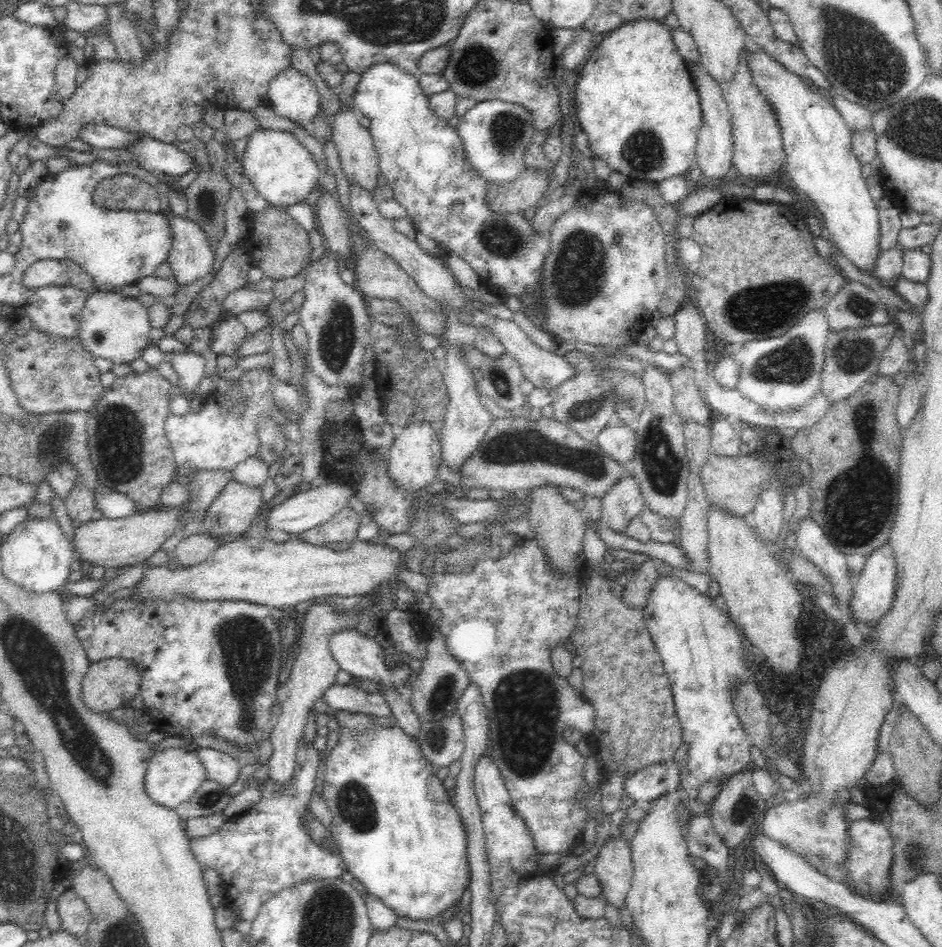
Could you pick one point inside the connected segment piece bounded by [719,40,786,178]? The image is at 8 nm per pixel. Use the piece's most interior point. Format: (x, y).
(758, 151)

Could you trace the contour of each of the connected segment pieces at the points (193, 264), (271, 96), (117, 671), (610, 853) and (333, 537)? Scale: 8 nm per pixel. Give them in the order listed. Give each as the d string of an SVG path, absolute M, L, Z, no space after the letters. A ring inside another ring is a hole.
M170 210L165 217L173 234L167 262L180 286L192 284L192 281L208 275L213 268L215 254L211 243L206 240L201 226L188 215L180 217Z
M292 66L269 82L267 105L278 115L297 126L310 129L320 97L315 84Z
M120 657L93 661L82 680L82 701L96 712L108 712L129 704L139 692L142 675L134 661Z
M624 824L618 826L616 834L607 836L593 859L595 874L602 886L602 900L618 908L625 906L633 878L632 849L630 841L620 837L622 828Z
M351 507L340 510L330 520L322 522L316 528L305 530L297 539L314 546L326 546L331 543L350 543L358 534L360 517Z

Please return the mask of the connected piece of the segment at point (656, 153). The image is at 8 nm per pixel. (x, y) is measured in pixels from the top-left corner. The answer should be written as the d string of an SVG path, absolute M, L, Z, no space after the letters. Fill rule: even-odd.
M639 18L633 21L626 21L614 30L609 31L598 46L592 50L588 60L574 73L576 80L576 116L581 130L587 134L589 147L593 154L607 162L613 171L618 171L630 179L638 178L641 181L652 180L660 182L673 176L687 176L692 162L697 160L695 155L697 134L702 122L700 97L688 67L687 62L679 54L672 40L671 27L660 23L659 19Z

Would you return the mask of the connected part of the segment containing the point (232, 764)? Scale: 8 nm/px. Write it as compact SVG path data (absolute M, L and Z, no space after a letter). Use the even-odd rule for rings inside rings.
M199 748L196 752L205 765L207 779L228 788L238 780L242 766L235 758L214 748Z

